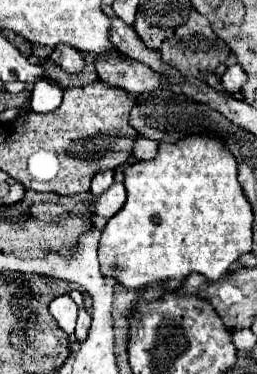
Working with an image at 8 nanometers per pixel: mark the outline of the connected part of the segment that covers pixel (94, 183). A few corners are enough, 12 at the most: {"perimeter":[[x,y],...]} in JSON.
{"perimeter":[[111,170],[99,172],[91,180],[91,192],[103,194],[113,184]]}

